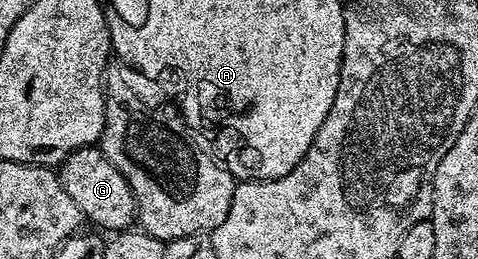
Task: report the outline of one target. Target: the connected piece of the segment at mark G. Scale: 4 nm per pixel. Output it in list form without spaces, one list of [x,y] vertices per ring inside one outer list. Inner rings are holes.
[[[98,147],[75,149],[58,166],[57,176],[61,187],[69,191],[69,199],[81,207],[84,218],[93,221],[100,230],[109,229],[111,233],[128,230],[135,221],[137,210],[135,196],[121,171],[109,163],[109,159]],[[131,224],[131,225],[130,225]],[[103,228],[103,229],[102,229]]]

